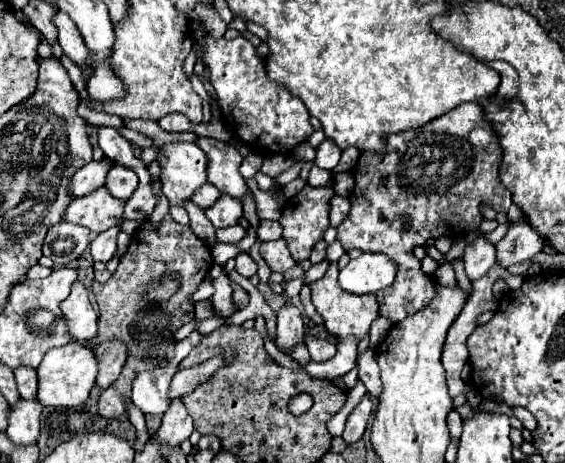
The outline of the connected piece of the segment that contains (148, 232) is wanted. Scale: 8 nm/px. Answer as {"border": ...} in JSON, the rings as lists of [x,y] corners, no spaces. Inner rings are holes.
{"border":[[[166,216],[158,230],[154,230],[148,222],[142,222],[136,234],[132,236],[128,252],[122,256],[110,280],[104,284],[96,280],[92,282],[92,292],[98,300],[100,318],[98,318],[98,334],[86,342],[98,346],[102,342],[120,340],[130,350],[118,380],[100,394],[98,414],[102,418],[120,420],[120,422],[128,420],[128,402],[130,402],[130,388],[134,376],[142,370],[154,366],[158,368],[168,348],[174,344],[174,332],[194,318],[192,294],[196,292],[200,282],[208,276],[212,264],[214,260],[210,256],[210,248],[194,236],[190,226],[178,224],[172,220],[172,216]],[[168,274],[180,276],[180,288],[170,298],[162,302],[154,302],[146,294],[154,282],[162,282]]]}

